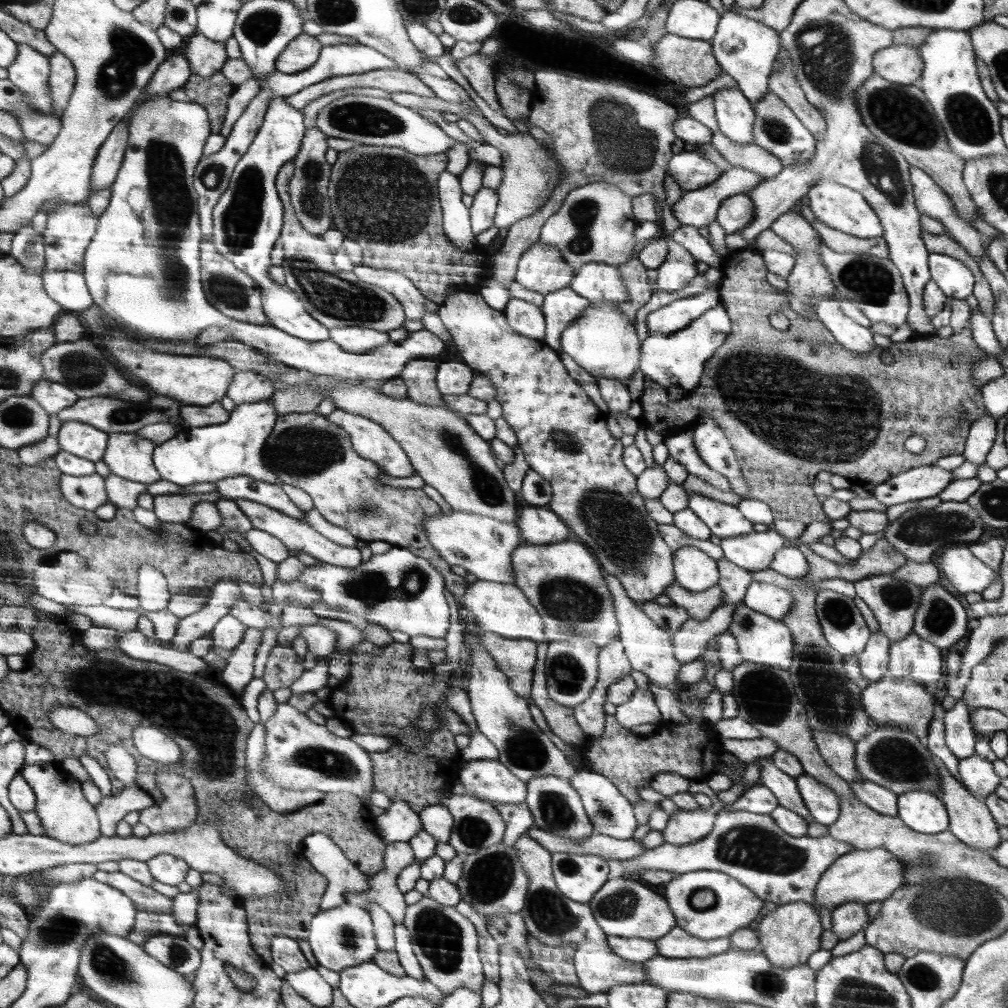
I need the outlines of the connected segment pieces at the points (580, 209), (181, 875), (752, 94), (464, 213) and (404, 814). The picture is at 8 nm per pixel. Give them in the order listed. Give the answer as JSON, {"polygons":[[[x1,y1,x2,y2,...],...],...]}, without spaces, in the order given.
{"polygons":[[[595,182,571,190,557,214,546,220,538,241,554,245,574,271,588,263,617,266,632,259,637,223,633,197,615,184]],[[170,854,154,856,146,865,156,881,170,886,185,882,186,876,192,870,185,860]],[[728,11,722,15,717,35,712,38,713,55,717,57,721,70,728,73,745,96,755,105,761,101,769,90,772,64,776,60,780,48,778,30,770,28,740,14]],[[449,170,441,172,437,180,438,202,443,212,443,229,452,244,463,253,473,250,477,243,471,229,469,208,462,202,463,190,458,175]],[[400,797,391,798,390,806,378,816,378,827,382,841,388,845,394,842,409,842,422,829,419,814]]]}

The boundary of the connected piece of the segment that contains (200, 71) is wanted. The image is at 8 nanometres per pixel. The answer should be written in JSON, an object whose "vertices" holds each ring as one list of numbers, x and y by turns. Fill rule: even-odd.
{"vertices":[[200,33,189,36,184,54,191,72,202,78,210,78,221,72,229,59,224,41,213,41]]}

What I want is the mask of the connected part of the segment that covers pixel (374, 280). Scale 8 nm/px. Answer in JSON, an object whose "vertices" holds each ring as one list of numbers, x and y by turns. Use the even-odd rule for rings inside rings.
{"vertices":[[360,264,354,267,354,274,370,284,391,292,405,309,409,320,421,320,427,312,437,312,439,305,428,300,414,286,414,283,400,272,392,270,376,270,375,268]]}

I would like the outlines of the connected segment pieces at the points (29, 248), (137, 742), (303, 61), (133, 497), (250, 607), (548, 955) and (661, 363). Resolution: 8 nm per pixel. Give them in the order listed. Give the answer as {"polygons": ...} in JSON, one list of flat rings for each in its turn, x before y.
{"polygons":[[[24,225,15,232,8,252,29,272,43,272,45,248,43,233,34,231,31,225]],[[138,726,133,730,132,740,138,752,150,760,175,763,182,760,182,752,176,742,166,738,160,730,150,726]],[[309,34,298,35,276,60,277,70,290,74,305,71,317,62,322,47,316,37]],[[110,474,105,478,105,492,107,502,115,507,134,510,137,507,139,496,147,492,146,484,133,482,120,476]],[[241,594,238,595,236,602,228,611,228,618,232,617,244,624,246,628,255,628,261,631,273,628,278,632,282,630,282,618,274,617,268,611,264,611,259,606,251,604]],[[527,936,527,947,532,951,532,961,558,984,579,986,579,976,574,970,574,943,557,947,542,944,535,936]],[[718,304,680,331,648,336,642,343,641,363,638,364,638,368,650,380,658,383,666,390,675,386,685,389,686,393,690,393,698,387,704,366,714,355,714,352,724,344,730,332,730,317,726,309]]]}

